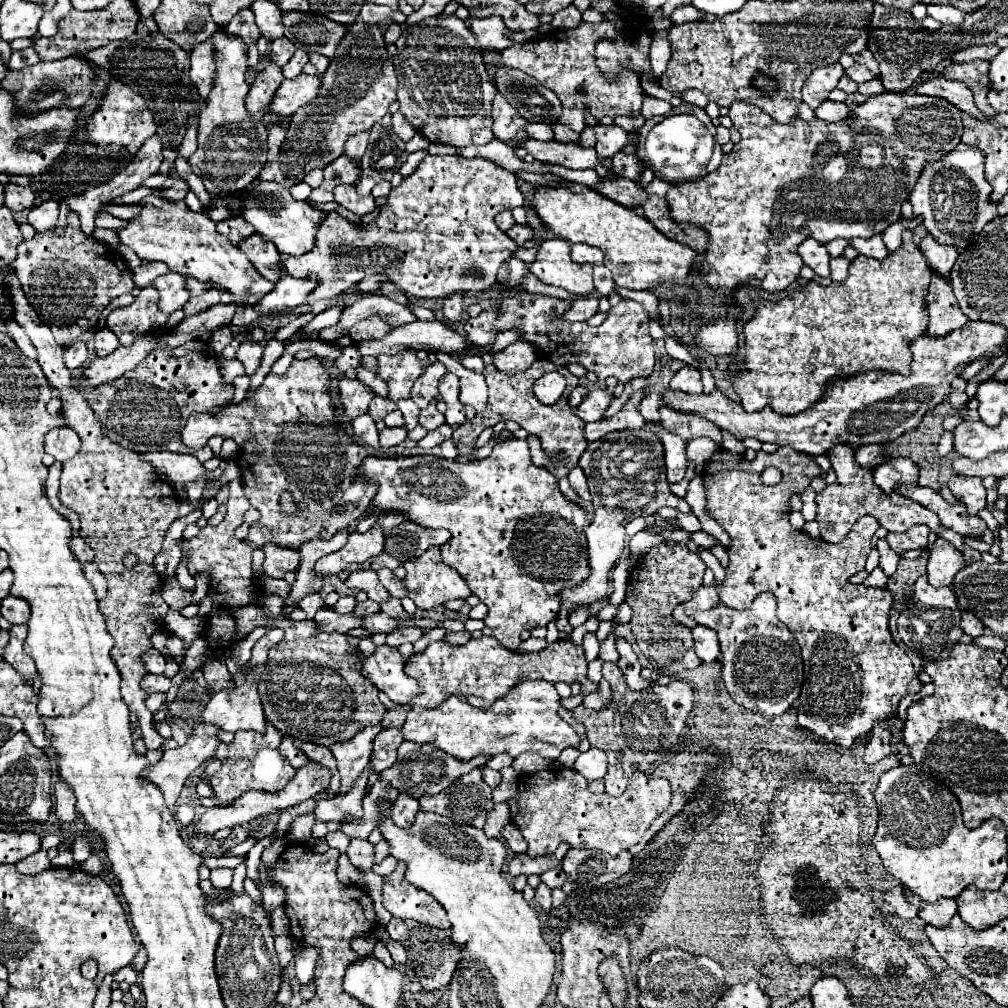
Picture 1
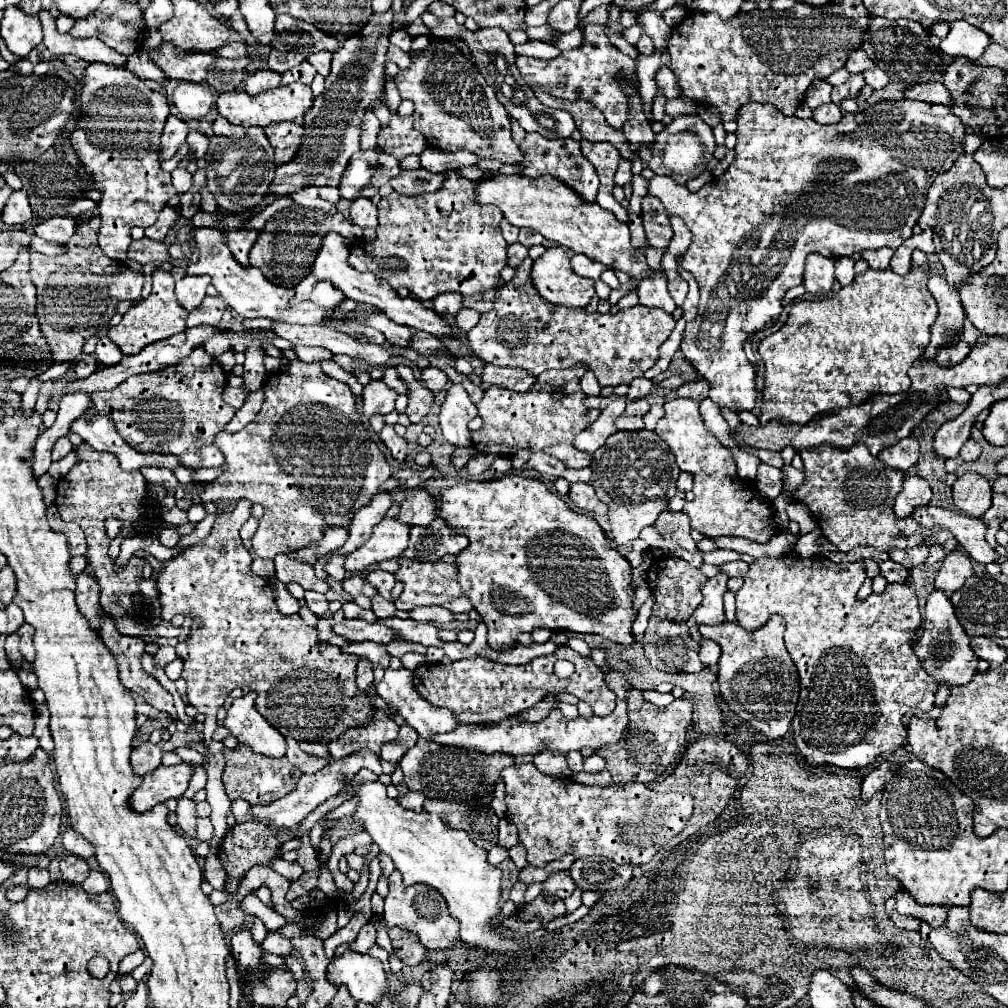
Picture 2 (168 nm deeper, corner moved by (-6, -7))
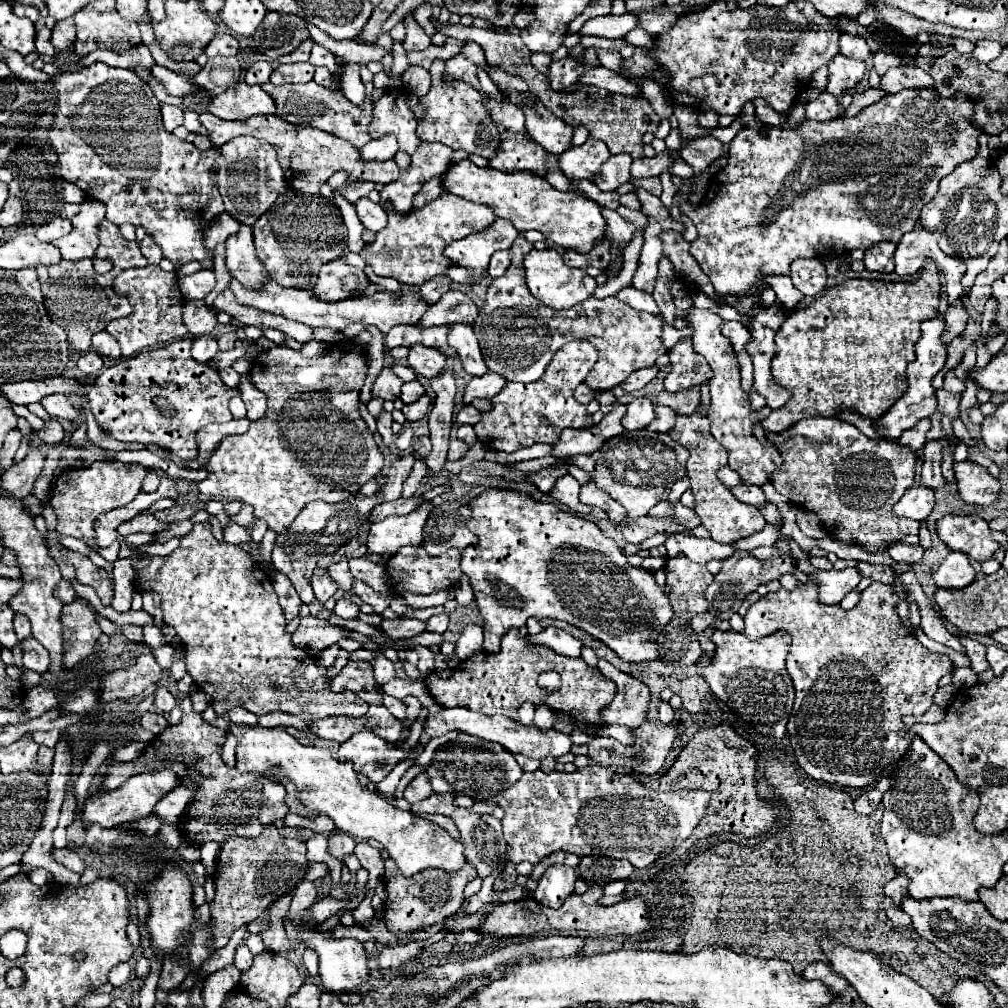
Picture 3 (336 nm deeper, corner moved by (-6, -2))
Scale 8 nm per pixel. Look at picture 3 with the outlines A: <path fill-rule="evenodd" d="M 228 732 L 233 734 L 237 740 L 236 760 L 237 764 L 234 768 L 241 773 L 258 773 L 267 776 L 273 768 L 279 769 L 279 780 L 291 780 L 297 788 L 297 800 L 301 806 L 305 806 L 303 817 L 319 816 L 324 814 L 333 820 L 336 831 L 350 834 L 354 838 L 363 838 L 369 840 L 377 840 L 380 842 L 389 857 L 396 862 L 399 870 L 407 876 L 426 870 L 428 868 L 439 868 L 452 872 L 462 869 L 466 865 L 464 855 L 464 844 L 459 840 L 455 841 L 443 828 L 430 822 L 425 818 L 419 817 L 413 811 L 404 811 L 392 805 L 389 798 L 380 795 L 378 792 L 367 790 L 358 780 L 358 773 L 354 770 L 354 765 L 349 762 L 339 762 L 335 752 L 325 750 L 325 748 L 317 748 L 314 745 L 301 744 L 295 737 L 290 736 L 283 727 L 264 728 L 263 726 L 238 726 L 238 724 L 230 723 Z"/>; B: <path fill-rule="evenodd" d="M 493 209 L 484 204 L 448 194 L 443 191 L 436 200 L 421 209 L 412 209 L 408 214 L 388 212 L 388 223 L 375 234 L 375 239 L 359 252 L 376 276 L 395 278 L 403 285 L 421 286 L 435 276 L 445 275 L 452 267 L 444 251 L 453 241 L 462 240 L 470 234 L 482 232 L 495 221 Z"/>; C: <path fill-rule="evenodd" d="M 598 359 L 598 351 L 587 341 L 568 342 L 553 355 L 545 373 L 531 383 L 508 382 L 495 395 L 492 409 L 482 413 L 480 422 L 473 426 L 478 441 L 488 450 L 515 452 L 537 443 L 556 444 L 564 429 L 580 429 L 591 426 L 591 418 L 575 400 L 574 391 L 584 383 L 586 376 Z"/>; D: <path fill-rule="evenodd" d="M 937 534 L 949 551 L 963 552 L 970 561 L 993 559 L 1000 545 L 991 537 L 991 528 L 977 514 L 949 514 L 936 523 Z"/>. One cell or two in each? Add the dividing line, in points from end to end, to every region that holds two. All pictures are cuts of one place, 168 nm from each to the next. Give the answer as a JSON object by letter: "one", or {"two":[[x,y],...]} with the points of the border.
{"A":"one","B":"one","C":"one","D":"one"}

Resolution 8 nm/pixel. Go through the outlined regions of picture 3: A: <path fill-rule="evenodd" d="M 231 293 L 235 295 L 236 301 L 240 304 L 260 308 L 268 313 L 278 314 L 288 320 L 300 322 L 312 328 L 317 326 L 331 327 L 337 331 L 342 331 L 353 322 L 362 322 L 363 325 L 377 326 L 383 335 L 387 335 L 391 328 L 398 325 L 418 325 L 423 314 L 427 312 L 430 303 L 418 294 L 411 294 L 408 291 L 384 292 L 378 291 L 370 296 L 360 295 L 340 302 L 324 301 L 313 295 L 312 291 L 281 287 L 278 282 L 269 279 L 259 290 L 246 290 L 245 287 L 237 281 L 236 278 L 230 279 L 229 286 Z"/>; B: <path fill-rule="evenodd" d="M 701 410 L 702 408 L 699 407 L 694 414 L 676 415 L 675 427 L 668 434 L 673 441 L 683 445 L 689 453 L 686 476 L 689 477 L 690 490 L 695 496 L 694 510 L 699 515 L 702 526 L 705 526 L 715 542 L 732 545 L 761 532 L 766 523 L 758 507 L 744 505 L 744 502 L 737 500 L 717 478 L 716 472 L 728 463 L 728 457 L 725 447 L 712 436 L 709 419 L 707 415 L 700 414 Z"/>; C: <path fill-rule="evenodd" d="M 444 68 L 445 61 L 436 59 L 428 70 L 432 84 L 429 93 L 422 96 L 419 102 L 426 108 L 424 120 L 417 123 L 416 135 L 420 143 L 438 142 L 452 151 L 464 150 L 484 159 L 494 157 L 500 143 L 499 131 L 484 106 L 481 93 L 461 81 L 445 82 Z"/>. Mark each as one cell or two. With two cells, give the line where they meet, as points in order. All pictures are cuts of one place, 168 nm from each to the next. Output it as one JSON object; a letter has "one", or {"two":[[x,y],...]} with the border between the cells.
{"A":"one","B":"one","C":"one"}

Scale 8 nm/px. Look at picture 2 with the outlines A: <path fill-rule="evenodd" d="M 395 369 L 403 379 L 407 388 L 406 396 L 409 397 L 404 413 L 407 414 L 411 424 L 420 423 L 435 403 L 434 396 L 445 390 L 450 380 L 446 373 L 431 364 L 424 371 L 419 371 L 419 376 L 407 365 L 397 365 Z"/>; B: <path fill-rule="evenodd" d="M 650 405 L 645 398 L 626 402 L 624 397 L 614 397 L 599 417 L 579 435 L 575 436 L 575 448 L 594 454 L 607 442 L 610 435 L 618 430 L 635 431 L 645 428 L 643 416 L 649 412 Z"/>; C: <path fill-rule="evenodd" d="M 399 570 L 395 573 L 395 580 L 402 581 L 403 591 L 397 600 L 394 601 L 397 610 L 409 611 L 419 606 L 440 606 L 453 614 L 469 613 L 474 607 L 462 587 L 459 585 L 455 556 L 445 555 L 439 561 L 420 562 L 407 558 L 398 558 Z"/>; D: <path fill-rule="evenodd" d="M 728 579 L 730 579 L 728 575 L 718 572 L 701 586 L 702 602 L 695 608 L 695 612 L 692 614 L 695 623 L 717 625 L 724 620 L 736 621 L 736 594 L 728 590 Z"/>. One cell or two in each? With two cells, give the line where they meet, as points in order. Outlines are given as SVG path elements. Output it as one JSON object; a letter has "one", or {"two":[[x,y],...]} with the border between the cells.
{"A":{"two":[[418,376],[426,387],[433,397]]},"B":{"two":[[627,402],[625,408],[613,421],[618,429]]},"C":"one","D":{"two":[[728,590],[723,595],[723,615],[726,619]]}}

